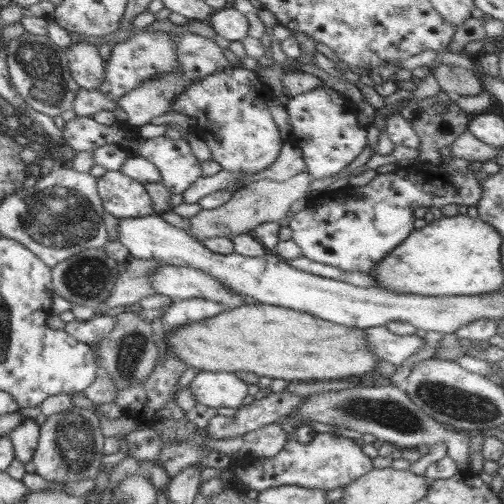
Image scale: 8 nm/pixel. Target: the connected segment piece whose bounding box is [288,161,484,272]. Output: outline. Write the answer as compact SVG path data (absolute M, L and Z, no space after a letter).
M417 161L409 168L396 170L381 174L367 185L353 187L345 186L337 189L336 192L330 191L326 194L324 200L311 198L310 205L305 209L294 213L290 218L288 226L292 230L292 240L302 250L303 258L312 260L316 263L326 264L330 267L340 268L340 271L346 272L372 272L375 267L392 251L398 244L414 230L414 210L420 206L436 206L442 208L446 204L458 204L466 206L475 206L482 196L482 184L474 176L475 170L482 170L484 162L471 162L469 170L464 173L456 167L452 169L446 167L446 174L442 177L430 176L423 168L425 162Z

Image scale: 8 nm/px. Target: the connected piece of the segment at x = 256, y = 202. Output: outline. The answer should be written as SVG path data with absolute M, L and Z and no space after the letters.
M307 169L284 181L275 181L268 178L256 179L250 184L240 187L238 191L234 191L232 198L218 206L218 208L212 210L201 209L195 216L189 218L190 228L186 231L199 241L203 241L206 237L231 239L242 233L252 234L258 224L266 221L278 222L278 220L282 220L283 217L286 217L286 212L288 212L293 202L300 200L300 198L308 198L311 194L309 190L312 180L312 175L308 173Z

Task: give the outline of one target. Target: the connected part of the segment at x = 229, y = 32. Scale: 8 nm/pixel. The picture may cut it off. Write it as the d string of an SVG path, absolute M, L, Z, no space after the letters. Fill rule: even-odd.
M234 6L216 10L206 22L218 35L229 41L242 41L248 36L249 22Z

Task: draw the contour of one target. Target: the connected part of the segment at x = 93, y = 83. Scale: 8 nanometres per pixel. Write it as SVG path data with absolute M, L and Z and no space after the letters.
M79 42L66 52L72 78L81 88L94 90L104 84L106 62L101 60L96 46Z

